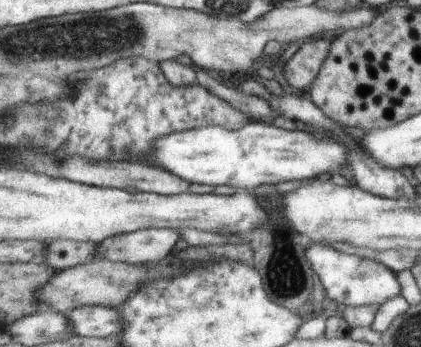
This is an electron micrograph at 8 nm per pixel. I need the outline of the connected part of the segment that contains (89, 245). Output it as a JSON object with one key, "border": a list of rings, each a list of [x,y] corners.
{"border":[[[70,239],[46,241],[45,262],[57,270],[64,270],[78,265],[85,265],[98,257],[99,243],[95,241],[79,242]]]}

